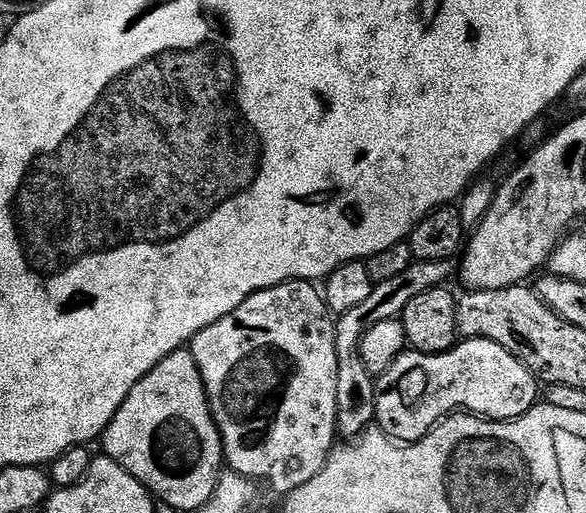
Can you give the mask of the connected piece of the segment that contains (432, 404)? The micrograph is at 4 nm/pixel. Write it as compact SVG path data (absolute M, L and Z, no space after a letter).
M482 337L464 338L438 353L404 349L385 374L387 388L373 399L376 424L400 441L424 434L440 418L439 411L466 409L488 419L515 419L537 402L530 369L500 344Z

